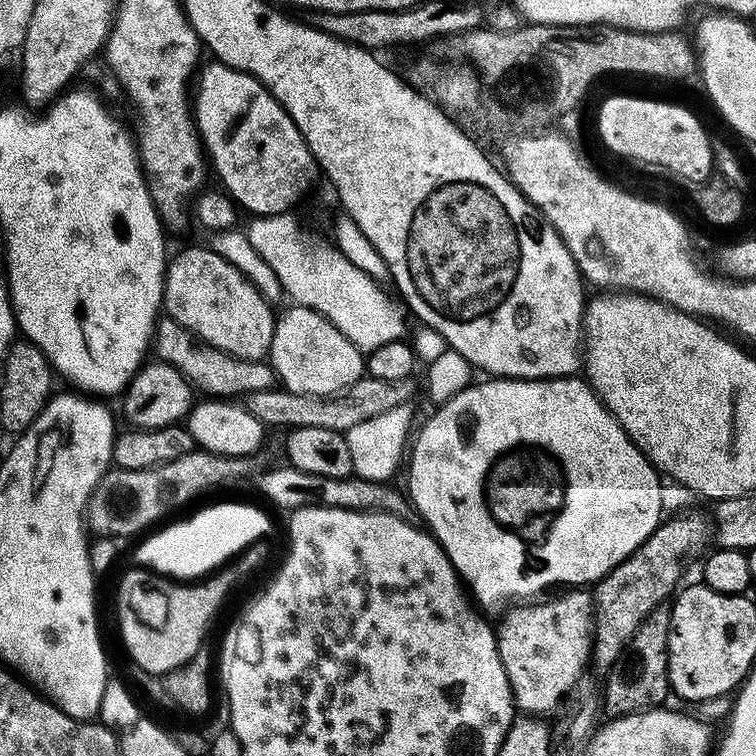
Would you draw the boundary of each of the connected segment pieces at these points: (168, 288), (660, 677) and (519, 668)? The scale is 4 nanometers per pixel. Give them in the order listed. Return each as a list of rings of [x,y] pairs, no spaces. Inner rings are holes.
[[[211,247],[204,248],[184,248],[180,253],[173,255],[166,265],[164,273],[164,302],[162,305],[163,311],[167,313],[171,319],[178,321],[182,326],[189,328],[199,340],[205,340],[210,346],[214,346],[218,350],[222,350],[231,356],[237,356],[243,360],[264,360],[269,355],[271,350],[271,342],[274,338],[275,324],[277,317],[272,314],[273,305],[258,291],[249,280],[242,275],[233,264],[226,262],[219,254],[212,251]]]
[[[659,604],[632,635],[623,652],[607,669],[608,681],[604,684],[604,708],[609,717],[629,716],[659,708],[670,696],[668,683],[668,634],[672,631],[672,605]]]
[[[568,590],[565,596],[557,600],[524,602],[516,608],[504,621],[498,624],[496,645],[502,658],[502,666],[506,670],[506,678],[512,687],[512,698],[515,707],[524,714],[545,714],[552,712],[576,687],[588,668],[588,659],[594,656],[594,617],[596,606],[594,596],[588,590]]]

